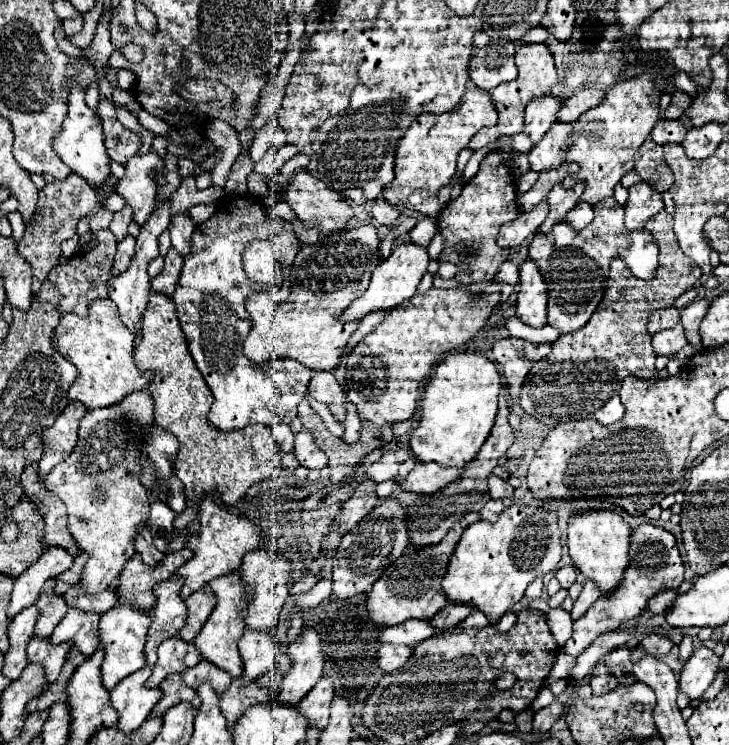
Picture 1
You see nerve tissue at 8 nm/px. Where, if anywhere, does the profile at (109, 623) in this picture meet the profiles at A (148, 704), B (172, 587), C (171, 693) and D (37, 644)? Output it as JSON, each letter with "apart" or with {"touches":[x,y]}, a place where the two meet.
{"A":{"touches":[127,676]},"B":{"touches":[146,637]},"C":"apart","D":"apart"}

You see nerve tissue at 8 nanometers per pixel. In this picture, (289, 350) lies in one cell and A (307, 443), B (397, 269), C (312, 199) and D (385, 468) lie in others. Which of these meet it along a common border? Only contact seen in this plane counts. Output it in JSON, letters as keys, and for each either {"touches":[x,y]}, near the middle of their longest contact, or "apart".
{"A":"apart","B":{"touches":[357,297]},"C":{"touches":[334,231]},"D":"apart"}

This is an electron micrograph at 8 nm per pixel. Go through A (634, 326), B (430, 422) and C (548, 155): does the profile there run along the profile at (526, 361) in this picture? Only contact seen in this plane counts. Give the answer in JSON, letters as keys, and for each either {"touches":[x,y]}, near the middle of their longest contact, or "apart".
{"A":{"touches":[530,371]},"B":{"touches":[499,370]},"C":"apart"}

